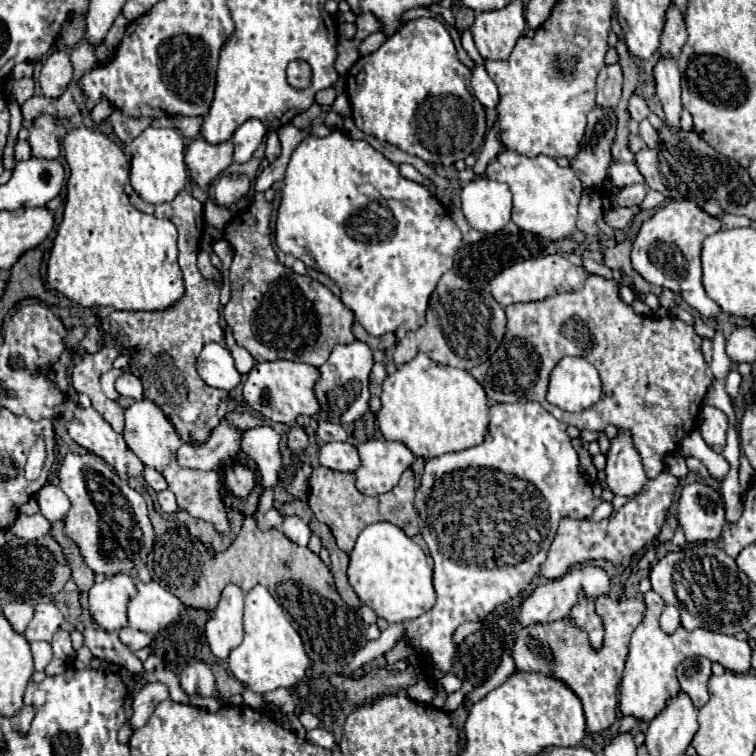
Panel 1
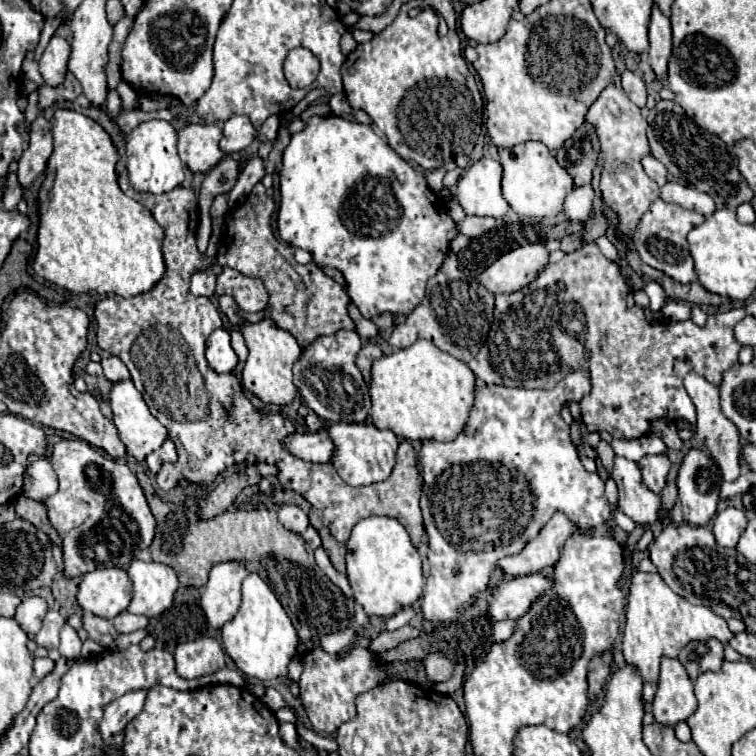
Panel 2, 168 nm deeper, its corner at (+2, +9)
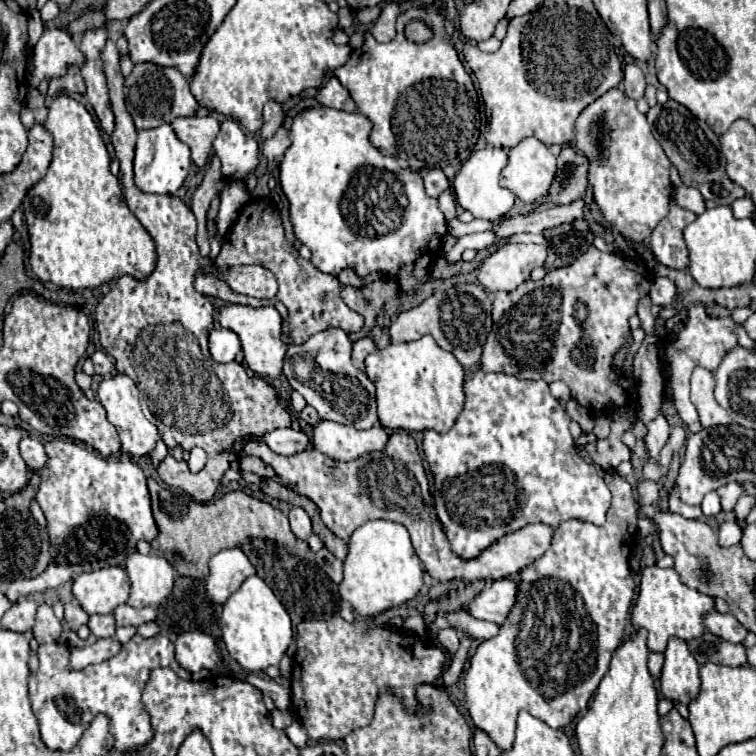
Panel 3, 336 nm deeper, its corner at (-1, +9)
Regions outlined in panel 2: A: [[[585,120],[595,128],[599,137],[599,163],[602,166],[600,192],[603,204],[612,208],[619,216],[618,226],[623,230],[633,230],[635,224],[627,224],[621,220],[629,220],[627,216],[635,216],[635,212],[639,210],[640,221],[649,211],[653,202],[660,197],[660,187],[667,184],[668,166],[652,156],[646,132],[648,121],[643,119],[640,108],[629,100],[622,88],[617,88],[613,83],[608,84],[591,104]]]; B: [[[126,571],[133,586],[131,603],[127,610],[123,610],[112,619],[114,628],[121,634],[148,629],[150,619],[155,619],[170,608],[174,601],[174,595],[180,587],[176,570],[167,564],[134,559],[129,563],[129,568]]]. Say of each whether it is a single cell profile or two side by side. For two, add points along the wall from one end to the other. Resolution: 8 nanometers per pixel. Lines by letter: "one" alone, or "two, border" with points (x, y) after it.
A: two, border (651, 155), (645, 156), (640, 161), (640, 164), (644, 171), (660, 186)
B: two, border (126, 610), (145, 615), (149, 619)

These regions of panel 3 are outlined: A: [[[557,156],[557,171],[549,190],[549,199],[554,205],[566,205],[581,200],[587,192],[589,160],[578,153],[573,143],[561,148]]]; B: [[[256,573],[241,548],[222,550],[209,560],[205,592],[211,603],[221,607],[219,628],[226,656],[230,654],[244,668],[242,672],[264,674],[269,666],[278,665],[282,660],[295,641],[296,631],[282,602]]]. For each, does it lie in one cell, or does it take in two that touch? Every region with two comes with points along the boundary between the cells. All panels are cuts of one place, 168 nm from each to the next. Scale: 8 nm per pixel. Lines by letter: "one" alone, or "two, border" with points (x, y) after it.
A: one
B: two, border (255, 574), (250, 575), (220, 606)

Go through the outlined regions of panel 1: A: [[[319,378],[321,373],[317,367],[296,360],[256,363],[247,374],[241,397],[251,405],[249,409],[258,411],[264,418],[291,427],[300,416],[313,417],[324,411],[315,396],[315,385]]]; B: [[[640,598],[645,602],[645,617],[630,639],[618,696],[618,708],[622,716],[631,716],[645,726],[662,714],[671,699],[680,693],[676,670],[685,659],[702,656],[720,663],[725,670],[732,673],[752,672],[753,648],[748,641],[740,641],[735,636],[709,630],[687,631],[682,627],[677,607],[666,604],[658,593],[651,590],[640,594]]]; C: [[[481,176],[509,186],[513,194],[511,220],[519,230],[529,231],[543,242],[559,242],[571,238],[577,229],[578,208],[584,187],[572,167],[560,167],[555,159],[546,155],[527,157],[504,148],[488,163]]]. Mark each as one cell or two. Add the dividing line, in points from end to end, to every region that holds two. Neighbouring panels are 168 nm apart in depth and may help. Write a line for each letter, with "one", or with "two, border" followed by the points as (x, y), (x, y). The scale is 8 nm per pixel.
A: one
B: two, border (666, 604), (658, 617), (658, 625), (669, 634), (681, 626)
C: one

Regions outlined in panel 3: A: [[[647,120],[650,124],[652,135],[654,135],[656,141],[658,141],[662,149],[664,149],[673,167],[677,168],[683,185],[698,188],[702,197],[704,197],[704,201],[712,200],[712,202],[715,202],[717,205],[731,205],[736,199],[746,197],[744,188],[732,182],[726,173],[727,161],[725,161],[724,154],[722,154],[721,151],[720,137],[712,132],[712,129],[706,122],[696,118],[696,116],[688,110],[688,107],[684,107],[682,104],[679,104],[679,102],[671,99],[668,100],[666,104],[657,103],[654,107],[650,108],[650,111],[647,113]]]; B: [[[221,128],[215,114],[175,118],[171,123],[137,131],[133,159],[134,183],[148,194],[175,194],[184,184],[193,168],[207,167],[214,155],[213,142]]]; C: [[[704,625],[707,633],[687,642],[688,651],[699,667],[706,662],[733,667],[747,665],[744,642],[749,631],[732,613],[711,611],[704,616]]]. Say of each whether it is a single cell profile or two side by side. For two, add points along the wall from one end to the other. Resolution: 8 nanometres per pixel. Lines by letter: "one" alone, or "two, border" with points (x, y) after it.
A: one
B: two, border (171, 123), (170, 125), (175, 135), (189, 150), (190, 159), (194, 167)
C: two, border (707, 633), (714, 633), (727, 641), (743, 645)

